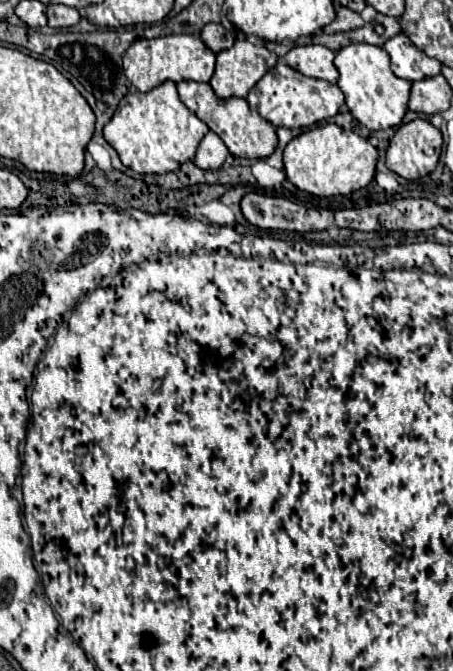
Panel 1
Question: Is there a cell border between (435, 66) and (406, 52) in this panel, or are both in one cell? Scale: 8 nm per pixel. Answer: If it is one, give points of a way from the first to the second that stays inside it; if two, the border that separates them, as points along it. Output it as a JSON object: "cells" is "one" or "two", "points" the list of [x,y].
{"cells":"one","points":[[418,57]]}

